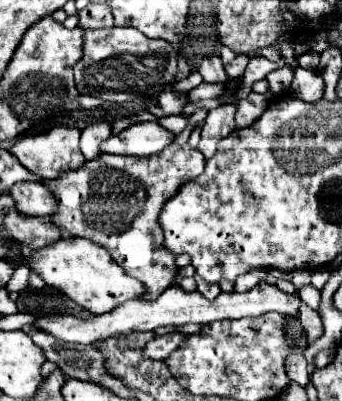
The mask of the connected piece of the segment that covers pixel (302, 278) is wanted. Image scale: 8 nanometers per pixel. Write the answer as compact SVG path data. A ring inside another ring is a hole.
M292 270L288 271L287 274L291 276L291 282L296 288L295 294L297 295L299 295L301 287L311 283L310 270Z

